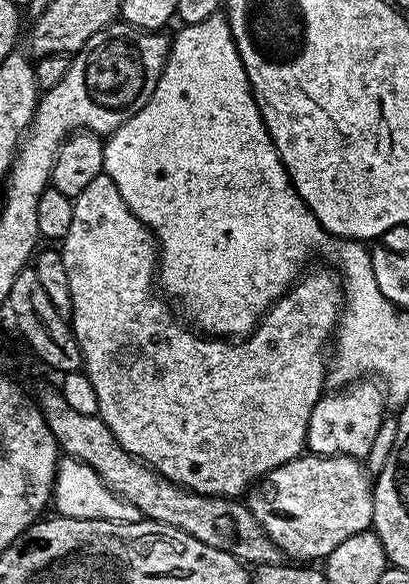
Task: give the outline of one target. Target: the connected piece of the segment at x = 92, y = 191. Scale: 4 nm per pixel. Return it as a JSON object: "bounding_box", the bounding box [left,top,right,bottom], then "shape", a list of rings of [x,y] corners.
{"bounding_box":[61,173,343,499],"shape":[[[105,173],[99,174],[97,180],[92,180],[85,188],[85,192],[81,192],[73,201],[75,204],[73,220],[69,224],[69,232],[61,239],[65,273],[69,275],[69,296],[71,297],[69,325],[75,334],[83,357],[82,369],[93,384],[93,392],[97,392],[98,415],[109,428],[109,432],[113,432],[121,448],[125,448],[125,452],[129,452],[134,458],[138,458],[152,470],[165,476],[170,482],[175,482],[178,486],[183,486],[195,494],[211,494],[214,498],[238,499],[246,495],[249,487],[270,470],[300,457],[307,444],[309,416],[313,416],[313,408],[317,400],[325,393],[329,358],[328,355],[323,355],[323,349],[326,346],[328,349],[332,341],[335,328],[339,325],[339,311],[343,308],[343,287],[340,275],[334,269],[331,269],[332,271],[315,270],[312,274],[304,273],[287,293],[281,295],[276,302],[272,302],[267,313],[260,318],[258,326],[242,340],[224,340],[219,336],[204,336],[188,328],[182,321],[175,322],[170,308],[166,306],[168,303],[158,293],[154,294],[157,286],[153,279],[157,274],[159,260],[155,235],[148,226],[141,224],[141,220],[137,220],[137,216],[133,216],[125,200],[121,200],[121,192],[117,192],[117,184],[114,180]]]}

